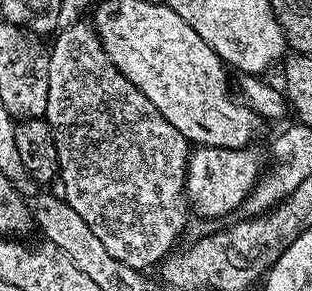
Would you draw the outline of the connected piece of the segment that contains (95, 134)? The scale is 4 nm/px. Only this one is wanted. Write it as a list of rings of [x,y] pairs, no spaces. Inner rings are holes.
[[[77,22],[74,26],[69,26],[65,31],[52,39],[51,49],[49,50],[49,91],[47,92],[47,108],[45,109],[44,119],[53,130],[53,143],[57,149],[57,168],[59,171],[59,183],[65,189],[63,199],[66,204],[75,210],[83,218],[84,223],[91,228],[92,232],[103,242],[104,248],[110,252],[115,260],[122,261],[123,264],[130,265],[131,268],[139,271],[148,271],[148,266],[156,267],[174,249],[177,237],[181,234],[181,229],[185,226],[185,210],[187,214],[187,199],[185,196],[185,177],[187,176],[187,164],[191,153],[191,143],[143,96],[134,86],[127,81],[114,66],[107,64],[105,50],[101,46],[101,40],[97,37],[97,31],[92,25]]]

